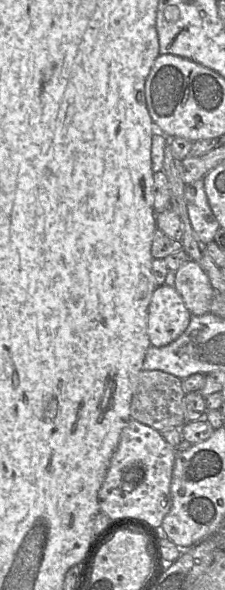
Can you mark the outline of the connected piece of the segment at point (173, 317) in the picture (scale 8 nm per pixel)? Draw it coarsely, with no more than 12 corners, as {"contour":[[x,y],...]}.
{"contour":[[157,286],[148,307],[151,345],[163,347],[191,315],[174,286]]}

